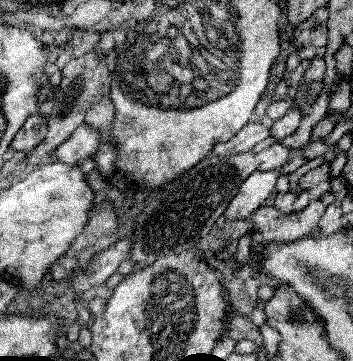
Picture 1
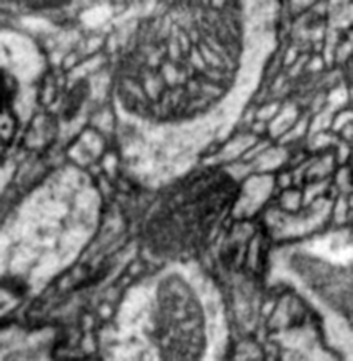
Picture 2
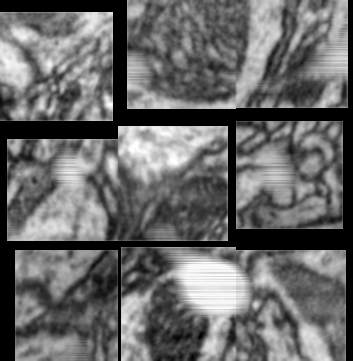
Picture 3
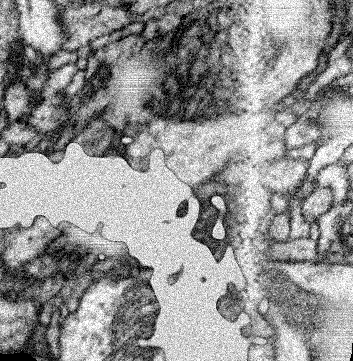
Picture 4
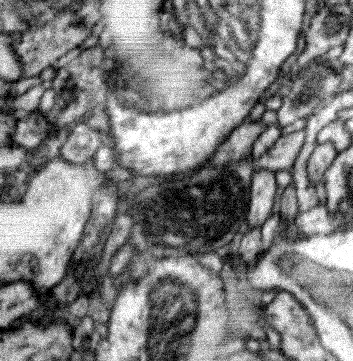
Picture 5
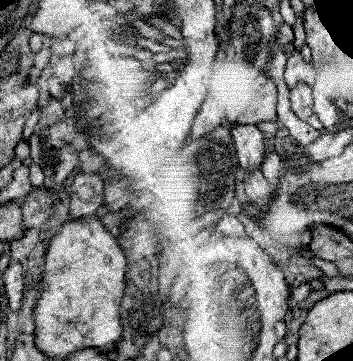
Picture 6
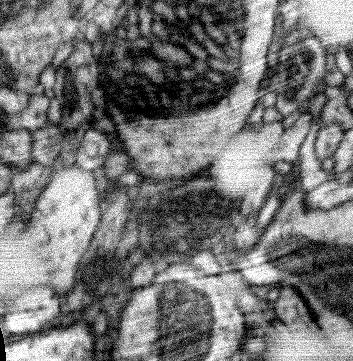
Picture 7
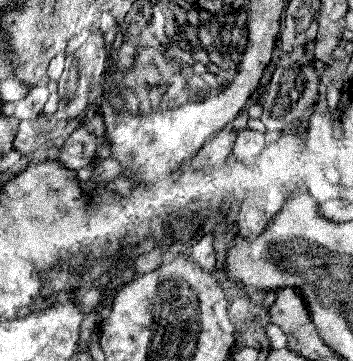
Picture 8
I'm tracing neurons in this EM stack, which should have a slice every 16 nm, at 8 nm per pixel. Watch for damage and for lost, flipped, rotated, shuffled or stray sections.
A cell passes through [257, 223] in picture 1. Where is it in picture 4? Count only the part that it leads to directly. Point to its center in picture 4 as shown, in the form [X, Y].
[306, 250]

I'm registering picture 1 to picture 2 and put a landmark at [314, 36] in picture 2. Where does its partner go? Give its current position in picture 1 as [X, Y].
[316, 41]

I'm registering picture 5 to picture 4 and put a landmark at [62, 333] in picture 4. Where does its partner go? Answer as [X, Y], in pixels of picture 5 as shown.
[96, 359]

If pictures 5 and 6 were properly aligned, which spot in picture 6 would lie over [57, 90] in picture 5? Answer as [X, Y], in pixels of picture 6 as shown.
[38, 162]

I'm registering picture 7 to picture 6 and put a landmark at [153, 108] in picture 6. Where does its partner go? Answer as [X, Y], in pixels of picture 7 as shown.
[188, 119]

